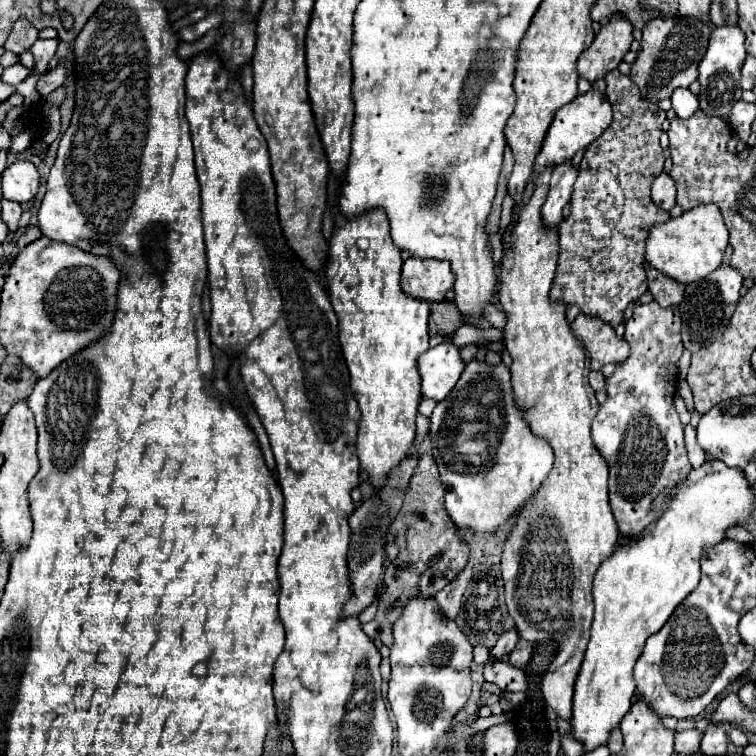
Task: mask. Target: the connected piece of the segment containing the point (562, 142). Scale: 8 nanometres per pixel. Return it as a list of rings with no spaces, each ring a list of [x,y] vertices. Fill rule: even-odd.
[[[587,90],[585,94],[577,94],[567,106],[563,106],[561,110],[557,110],[555,120],[547,132],[545,144],[537,156],[535,162],[535,172],[541,174],[545,170],[545,166],[557,166],[563,160],[571,160],[575,156],[577,150],[587,148],[591,142],[595,142],[611,124],[611,104],[607,100],[607,96],[599,90]]]

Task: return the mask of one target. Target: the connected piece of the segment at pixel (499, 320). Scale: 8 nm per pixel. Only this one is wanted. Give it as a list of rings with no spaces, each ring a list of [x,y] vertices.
[[[489,306],[485,312],[483,312],[483,316],[495,326],[495,328],[499,328],[499,330],[503,330],[503,326],[505,326],[505,314],[497,308],[497,306]]]

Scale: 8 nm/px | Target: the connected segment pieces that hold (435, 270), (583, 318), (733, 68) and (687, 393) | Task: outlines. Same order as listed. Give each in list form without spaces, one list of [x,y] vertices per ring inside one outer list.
[[[409,256],[403,264],[401,286],[409,296],[439,302],[445,298],[453,282],[455,274],[447,260]]]
[[[579,314],[573,320],[573,334],[581,338],[591,356],[591,370],[601,370],[605,362],[621,362],[629,356],[629,344],[615,330],[591,314]]]
[[[719,26],[713,30],[711,40],[709,40],[709,48],[705,58],[699,64],[699,82],[701,82],[701,94],[699,94],[699,102],[701,102],[701,110],[711,114],[711,116],[719,116],[719,118],[727,118],[733,104],[737,100],[741,100],[741,68],[743,62],[747,58],[745,52],[745,36],[739,30],[739,26]]]
[[[685,380],[678,382],[677,394],[679,394],[679,396],[684,399],[689,412],[692,413],[695,409],[693,395],[691,389],[689,388],[689,385]]]

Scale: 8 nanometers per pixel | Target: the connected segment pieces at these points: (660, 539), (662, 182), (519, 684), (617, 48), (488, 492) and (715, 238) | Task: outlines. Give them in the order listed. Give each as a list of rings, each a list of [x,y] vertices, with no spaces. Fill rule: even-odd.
[[[705,462],[703,466],[691,470],[687,480],[677,486],[677,496],[667,500],[659,496],[655,508],[663,510],[663,516],[657,522],[651,522],[631,544],[621,544],[597,570],[593,580],[593,600],[595,616],[591,626],[591,638],[585,650],[583,664],[575,680],[573,694],[573,714],[571,714],[571,734],[583,744],[583,752],[591,752],[597,746],[605,746],[611,730],[619,728],[623,716],[631,708],[631,698],[635,696],[635,678],[633,666],[639,660],[645,640],[659,632],[671,612],[683,602],[683,598],[699,584],[699,556],[705,546],[713,546],[719,540],[725,540],[725,530],[741,524],[751,516],[755,508],[755,492],[747,484],[747,478],[739,468],[731,468],[723,462]]]
[[[661,172],[655,178],[653,188],[651,188],[651,198],[665,212],[669,212],[673,208],[673,204],[675,204],[675,184],[673,184],[673,180],[667,172]]]
[[[503,661],[484,664],[483,676],[486,682],[495,684],[505,691],[524,693],[529,691],[524,670],[512,667]]]
[[[613,14],[611,20],[601,26],[593,44],[579,56],[579,76],[595,82],[619,66],[633,42],[633,26],[623,14]]]
[[[477,358],[471,360],[471,362],[467,362],[467,366],[465,366],[461,378],[457,380],[457,384],[455,384],[455,388],[449,392],[449,396],[447,396],[445,400],[437,402],[437,406],[435,406],[435,410],[433,410],[431,418],[429,418],[429,420],[431,420],[431,434],[429,434],[429,438],[431,438],[433,458],[435,458],[437,466],[439,466],[441,482],[443,482],[443,488],[445,488],[445,506],[447,506],[447,512],[449,512],[449,516],[453,518],[453,522],[455,522],[461,530],[465,530],[465,532],[475,530],[475,532],[479,532],[479,534],[491,534],[491,532],[495,532],[497,526],[501,526],[503,522],[507,522],[509,518],[513,518],[513,516],[519,512],[519,508],[527,502],[527,498],[529,498],[529,496],[539,488],[539,484],[543,484],[543,480],[547,478],[547,472],[549,472],[551,466],[553,466],[553,450],[551,450],[551,446],[549,446],[547,440],[543,440],[543,438],[539,438],[537,434],[533,434],[533,430],[529,428],[527,418],[523,416],[523,412],[525,412],[525,410],[523,410],[523,408],[515,402],[515,398],[513,398],[509,368],[507,368],[503,362],[499,362],[497,366],[489,366],[489,364],[485,364],[485,362],[477,360]]]
[[[703,204],[689,212],[683,212],[677,218],[669,218],[663,224],[655,224],[647,236],[645,260],[657,272],[681,284],[691,284],[709,276],[713,270],[719,268],[727,248],[727,240],[729,240],[729,232],[719,212],[719,206]]]

